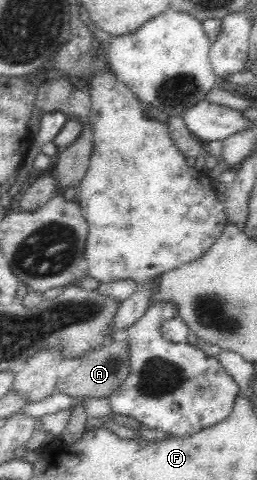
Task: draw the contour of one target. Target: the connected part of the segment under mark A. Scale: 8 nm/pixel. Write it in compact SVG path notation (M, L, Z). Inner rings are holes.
M123 337L104 343L89 355L81 358L79 366L65 379L58 379L55 390L72 398L107 398L121 385L129 373L127 349L127 342Z

